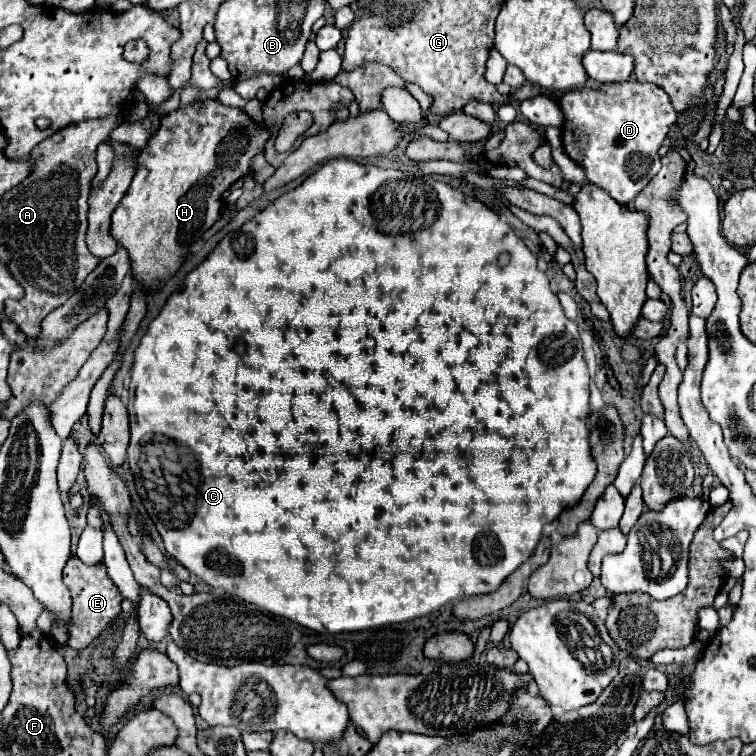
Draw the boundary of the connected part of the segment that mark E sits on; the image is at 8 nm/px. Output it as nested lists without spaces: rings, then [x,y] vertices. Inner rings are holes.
[[[71,556],[67,560],[65,568],[63,568],[63,580],[65,580],[65,586],[71,592],[71,598],[73,598],[71,618],[69,618],[69,624],[67,624],[69,646],[75,648],[75,650],[83,650],[83,648],[91,646],[101,634],[115,627],[115,622],[122,612],[121,602],[123,597],[109,578],[109,574],[105,572],[103,562],[95,564],[95,566],[87,566],[77,556]]]

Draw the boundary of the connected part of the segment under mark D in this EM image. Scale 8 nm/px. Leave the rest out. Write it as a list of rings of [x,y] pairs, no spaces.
[[[627,80],[619,84],[601,84],[597,88],[577,88],[563,92],[559,98],[559,106],[565,116],[565,122],[561,126],[563,130],[561,138],[567,156],[585,170],[589,182],[607,190],[617,202],[622,202],[621,204],[632,202],[645,188],[645,184],[659,172],[661,158],[657,152],[663,146],[669,128],[677,122],[677,112],[673,110],[665,90],[659,88],[657,84]]]

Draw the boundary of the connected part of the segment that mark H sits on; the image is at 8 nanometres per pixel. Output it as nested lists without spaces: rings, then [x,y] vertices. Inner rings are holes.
[[[211,98],[181,106],[161,118],[159,128],[151,134],[147,146],[139,152],[133,182],[113,212],[111,224],[113,238],[119,240],[129,252],[133,276],[145,282],[149,292],[155,292],[179,270],[181,262],[189,254],[189,248],[207,228],[215,224],[215,220],[221,216],[227,192],[233,184],[239,188],[243,186],[243,178],[249,174],[253,158],[263,152],[267,140],[269,128],[251,120],[245,110],[223,106],[219,100]]]

